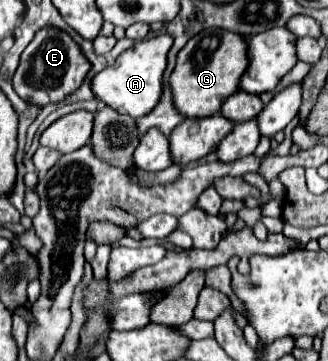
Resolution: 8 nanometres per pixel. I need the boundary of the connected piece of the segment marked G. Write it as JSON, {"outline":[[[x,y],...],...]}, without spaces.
{"outline":[[[207,28],[199,32],[179,50],[175,70],[169,78],[173,90],[173,104],[177,112],[187,120],[199,120],[217,114],[223,100],[237,92],[239,78],[245,72],[245,68],[247,44],[243,36],[219,28]]]}

